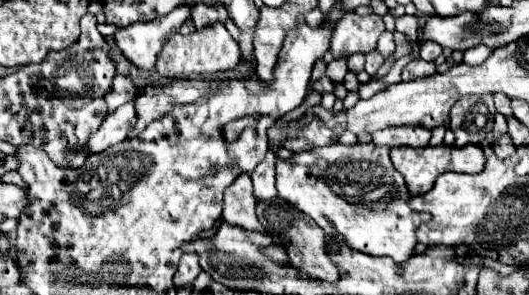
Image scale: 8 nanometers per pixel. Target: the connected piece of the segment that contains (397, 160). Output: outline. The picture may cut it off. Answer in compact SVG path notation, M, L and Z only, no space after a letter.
M438 145L438 147L422 147L422 149L412 149L412 147L398 147L390 151L390 159L392 165L398 173L402 173L406 187L410 187L410 195L424 195L426 191L432 189L434 181L438 175L446 173L446 171L456 171L456 173L466 173L466 175L478 175L484 171L484 151L480 145L466 145L462 149L458 147L446 147L446 145Z

